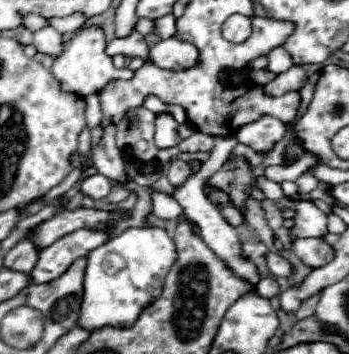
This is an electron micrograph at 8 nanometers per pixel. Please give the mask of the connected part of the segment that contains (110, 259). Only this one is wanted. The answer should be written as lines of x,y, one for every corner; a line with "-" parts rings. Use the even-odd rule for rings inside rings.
131,228
121,236
105,242
87,256
85,272
85,294
81,304
81,314
77,326
87,332
99,330
103,326
127,328
133,326
141,310
161,296
165,278
177,258
173,240
161,228
-
119,254
119,256
109,256
-
113,262
121,262
113,266

